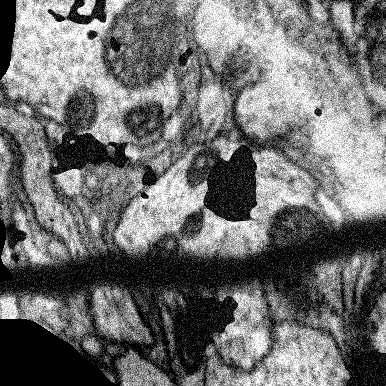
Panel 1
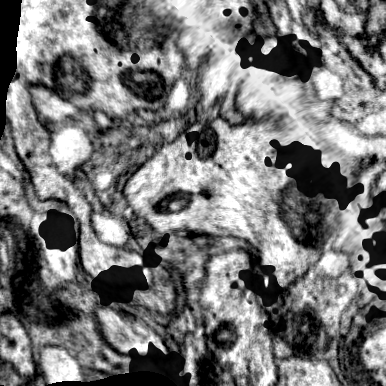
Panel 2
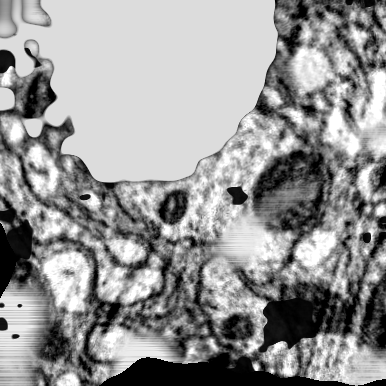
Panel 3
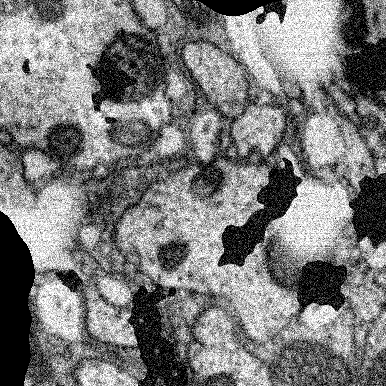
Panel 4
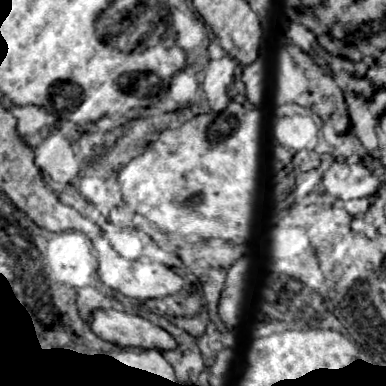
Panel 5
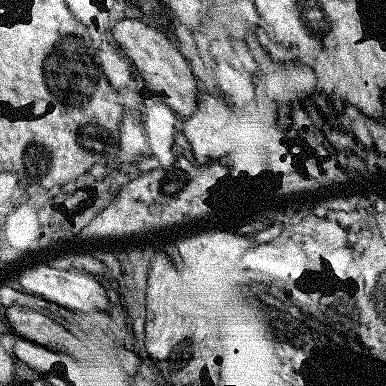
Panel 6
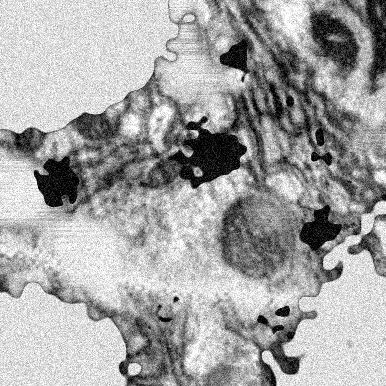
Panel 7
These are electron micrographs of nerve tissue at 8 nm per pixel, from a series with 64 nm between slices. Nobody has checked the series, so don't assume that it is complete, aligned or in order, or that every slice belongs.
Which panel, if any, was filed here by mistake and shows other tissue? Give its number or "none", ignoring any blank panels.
none

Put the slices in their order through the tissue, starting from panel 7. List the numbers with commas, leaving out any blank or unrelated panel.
7, 6, 5, 4, 3, 2, 1

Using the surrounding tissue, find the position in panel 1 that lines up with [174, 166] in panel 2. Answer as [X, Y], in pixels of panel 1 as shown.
[157, 206]

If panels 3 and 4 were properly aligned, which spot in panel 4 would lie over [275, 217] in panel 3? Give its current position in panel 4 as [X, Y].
[289, 274]

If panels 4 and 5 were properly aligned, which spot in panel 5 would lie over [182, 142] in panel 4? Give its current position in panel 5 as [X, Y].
[197, 89]

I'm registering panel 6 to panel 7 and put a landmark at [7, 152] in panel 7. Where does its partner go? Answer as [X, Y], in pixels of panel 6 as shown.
[13, 183]

